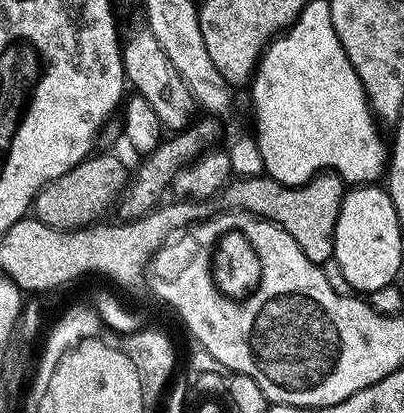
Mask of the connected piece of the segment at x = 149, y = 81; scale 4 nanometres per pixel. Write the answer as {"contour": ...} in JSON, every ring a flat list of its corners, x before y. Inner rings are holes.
{"contour":[[148,32,135,33,131,38,122,42,123,76,129,82,130,88,137,91,138,96,149,99,153,111,157,111,157,119,163,124,164,130,183,131,192,124,197,102,191,93,187,82,177,71,177,67,170,62,161,43]]}

